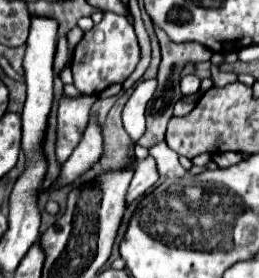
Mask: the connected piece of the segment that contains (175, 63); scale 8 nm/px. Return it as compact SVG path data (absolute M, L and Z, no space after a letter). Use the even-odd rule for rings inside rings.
M157 30L157 38L159 38L159 44L161 44L161 66L159 66L159 74L157 74L157 92L155 96L151 98L149 106L147 106L147 132L141 136L141 140L137 142L139 146L143 148L151 148L159 142L163 142L165 138L165 128L167 128L167 122L169 118L173 116L173 106L175 102L181 98L181 90L179 90L179 80L181 80L181 68L187 64L187 62L203 62L203 60L209 60L213 56L213 52L209 52L205 46L197 44L197 42L183 42L183 44L175 44L169 40L169 36L163 32L163 30Z

